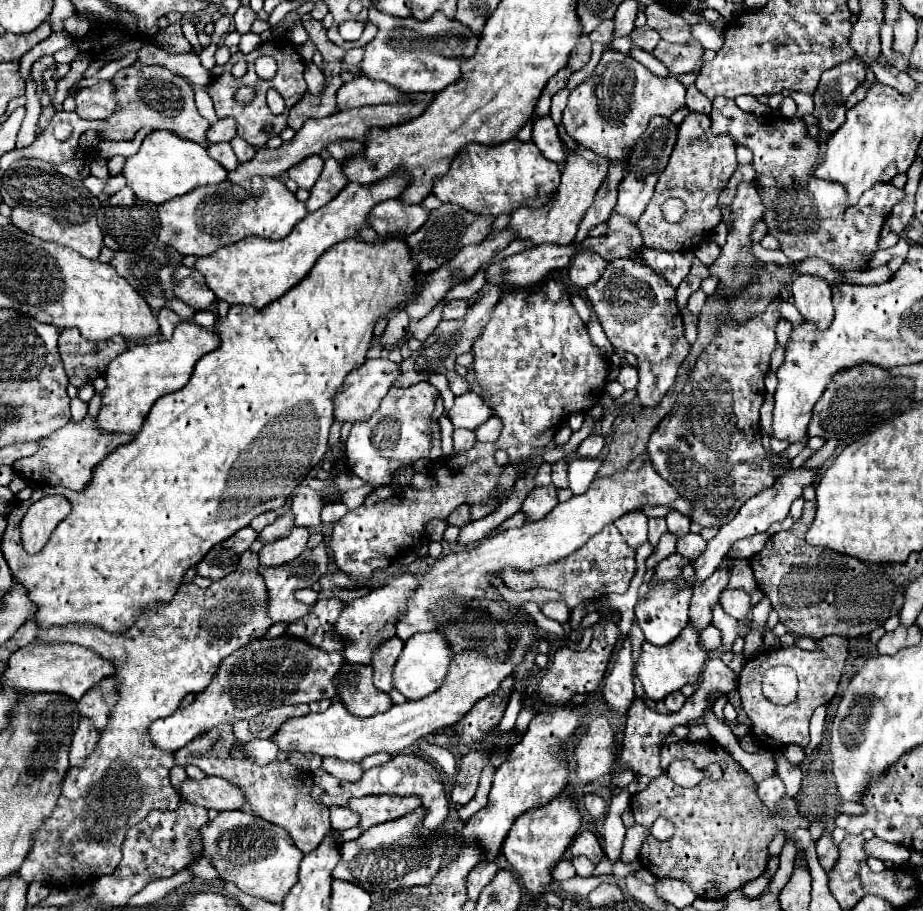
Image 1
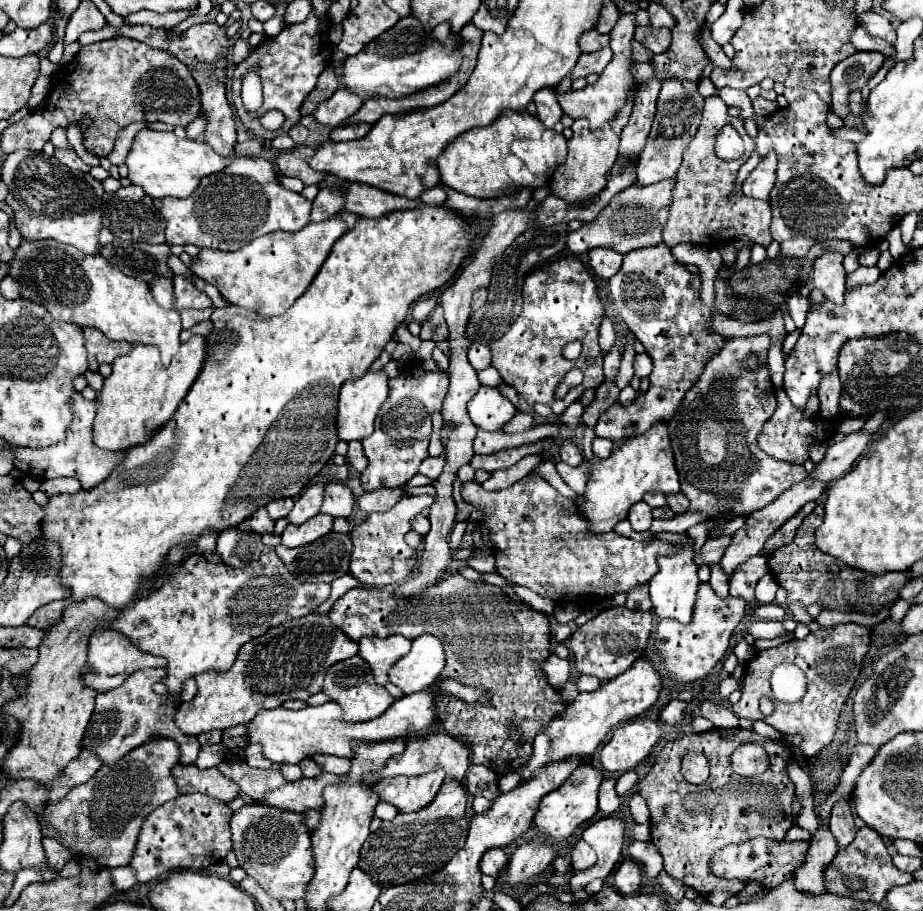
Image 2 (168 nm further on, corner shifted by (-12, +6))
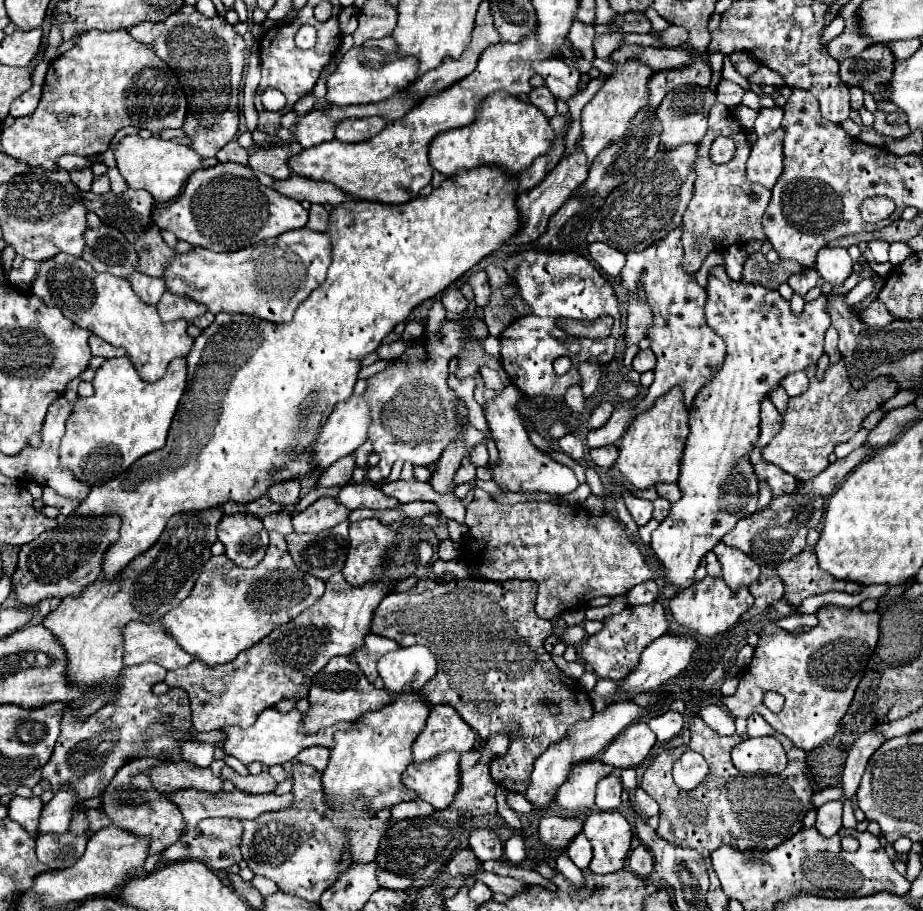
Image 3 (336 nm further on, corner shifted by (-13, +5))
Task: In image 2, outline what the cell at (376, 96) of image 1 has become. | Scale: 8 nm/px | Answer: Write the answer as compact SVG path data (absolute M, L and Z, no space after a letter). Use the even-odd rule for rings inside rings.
M341 87L341 89L335 91L335 95L331 99L323 101L317 107L313 117L323 125L337 127L337 125L343 123L343 119L357 113L363 103L365 103L365 99L359 99L359 95L355 95L353 91L347 91L345 87Z

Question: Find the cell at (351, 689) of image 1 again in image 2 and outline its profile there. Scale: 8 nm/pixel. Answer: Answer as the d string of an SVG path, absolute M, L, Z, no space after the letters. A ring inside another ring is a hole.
M359 655L345 659L345 661L339 661L333 667L329 667L329 671L325 675L325 683L323 683L323 693L327 693L335 703L339 703L343 707L343 717L347 721L375 719L377 715L385 713L391 707L391 703L395 701L385 687L375 683L375 677L371 675L367 661L361 659Z

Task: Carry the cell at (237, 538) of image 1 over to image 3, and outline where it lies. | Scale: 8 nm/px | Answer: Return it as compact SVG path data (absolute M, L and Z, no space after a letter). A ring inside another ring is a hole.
M262 496L260 500L254 500L252 504L248 504L248 506L246 506L246 510L248 510L250 514L254 514L256 518L264 518L266 514L272 514L272 512L280 512L282 508L280 508L280 504L272 502L268 496Z

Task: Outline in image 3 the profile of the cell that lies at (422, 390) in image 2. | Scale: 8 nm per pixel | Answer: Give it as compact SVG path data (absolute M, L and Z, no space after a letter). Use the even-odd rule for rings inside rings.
M444 320L436 334L424 332L414 340L416 346L408 348L428 348L426 360L404 362L396 358L390 366L366 380L364 398L370 406L370 428L368 440L374 452L380 454L380 462L368 468L368 478L378 484L388 478L392 464L396 460L412 462L414 466L426 466L440 458L440 452L456 436L456 392L446 384L448 362L460 358L464 350L464 330L458 320Z

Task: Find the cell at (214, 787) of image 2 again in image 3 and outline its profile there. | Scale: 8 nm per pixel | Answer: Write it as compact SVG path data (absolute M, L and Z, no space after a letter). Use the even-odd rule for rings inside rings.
M162 760L162 764L156 764L148 770L148 776L152 780L152 788L156 788L162 794L186 788L198 788L206 792L222 790L222 780L216 778L210 768L200 768L190 762L172 764L170 760Z

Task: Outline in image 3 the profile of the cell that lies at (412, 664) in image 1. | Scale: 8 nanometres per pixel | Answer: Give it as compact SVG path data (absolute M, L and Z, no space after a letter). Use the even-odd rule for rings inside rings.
M424 646L398 648L380 658L378 674L384 680L384 688L390 692L402 692L408 684L418 690L436 674L436 660Z

